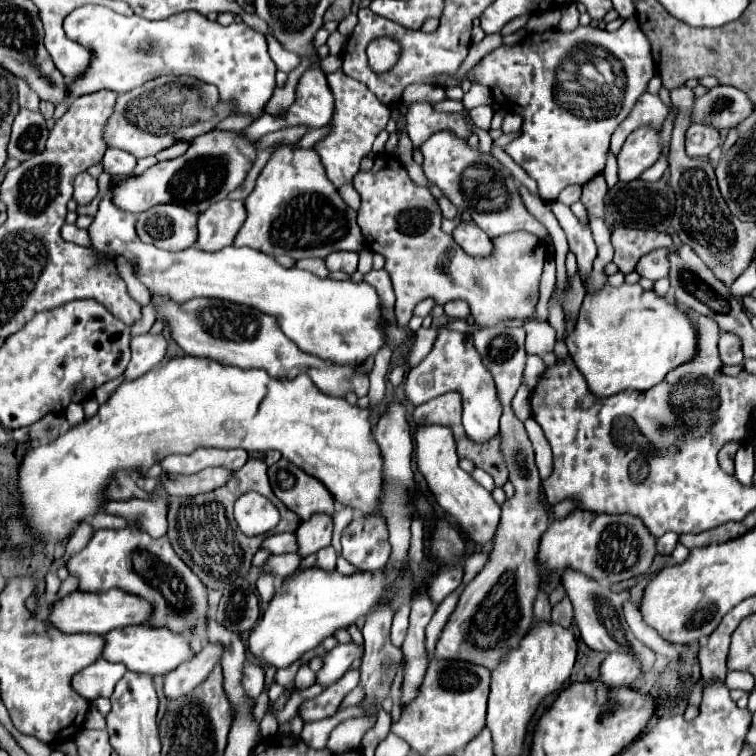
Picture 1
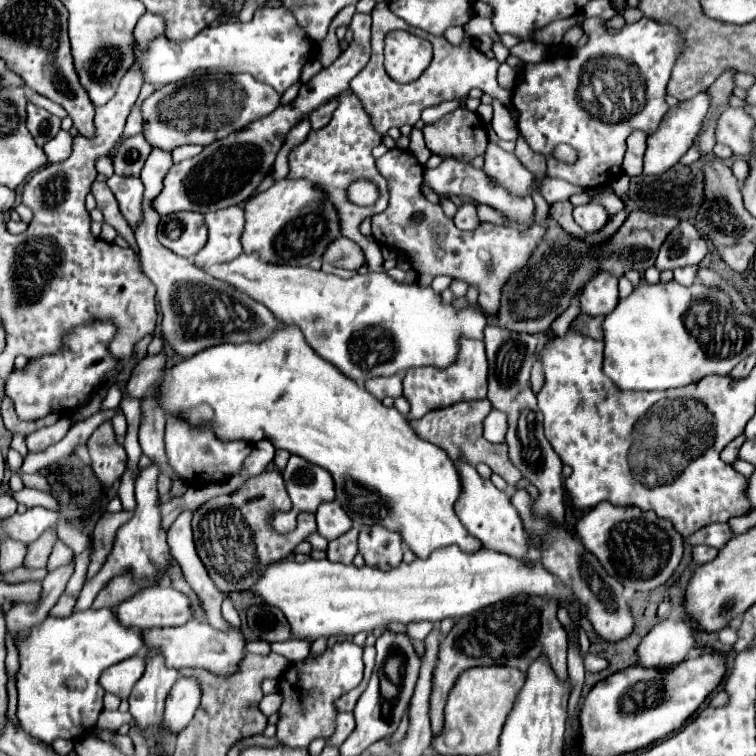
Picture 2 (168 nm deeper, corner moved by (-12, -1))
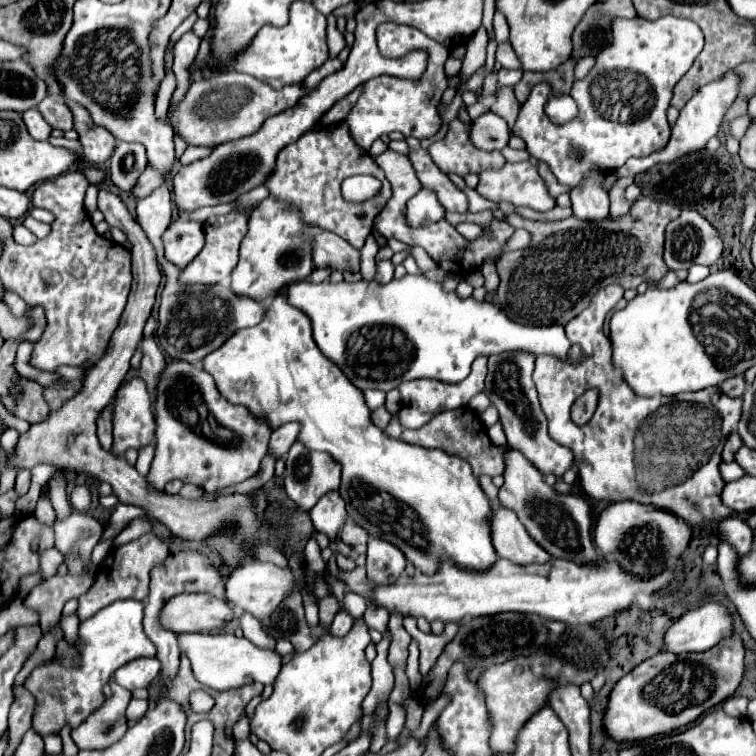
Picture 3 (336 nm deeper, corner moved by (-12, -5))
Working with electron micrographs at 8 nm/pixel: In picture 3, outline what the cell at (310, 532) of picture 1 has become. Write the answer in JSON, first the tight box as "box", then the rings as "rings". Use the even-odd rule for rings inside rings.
{"box":[310,492,346,542],"rings":[[[328,492],[328,496],[322,496],[310,510],[310,516],[316,530],[326,534],[330,542],[334,542],[346,522],[346,504],[338,492]]]}

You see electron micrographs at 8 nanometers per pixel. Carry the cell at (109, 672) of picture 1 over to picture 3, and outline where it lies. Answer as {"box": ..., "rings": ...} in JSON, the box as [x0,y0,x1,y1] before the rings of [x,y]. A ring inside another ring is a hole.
{"box":[114,658,160,690],"rings":[[[136,658],[128,664],[124,664],[122,668],[118,668],[114,672],[114,682],[120,684],[126,690],[134,690],[134,688],[148,688],[150,682],[158,676],[160,672],[160,662],[156,658]]]}

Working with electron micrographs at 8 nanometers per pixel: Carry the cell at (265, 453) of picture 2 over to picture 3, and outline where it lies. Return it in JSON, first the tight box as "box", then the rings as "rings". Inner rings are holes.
{"box":[268,424,300,458],"rings":[[[284,424],[278,430],[274,430],[268,442],[268,454],[274,458],[282,458],[288,452],[288,448],[294,444],[298,430],[300,430],[298,424]]]}

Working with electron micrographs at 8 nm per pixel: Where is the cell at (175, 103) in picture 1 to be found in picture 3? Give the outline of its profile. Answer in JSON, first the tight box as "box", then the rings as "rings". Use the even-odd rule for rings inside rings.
{"box":[168,72,306,148],"rings":[[[240,72],[208,74],[190,84],[184,98],[176,104],[172,112],[168,112],[168,122],[174,134],[180,134],[188,146],[212,148],[230,140],[250,136],[262,126],[266,118],[294,106],[304,94],[306,90],[300,84],[290,84],[288,88],[274,90],[272,86],[256,80],[254,76]]]}

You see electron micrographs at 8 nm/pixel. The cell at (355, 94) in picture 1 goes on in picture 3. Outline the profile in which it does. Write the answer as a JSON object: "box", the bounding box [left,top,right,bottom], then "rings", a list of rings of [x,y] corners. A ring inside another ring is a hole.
{"box":[266,122,392,250],"rings":[[[344,122],[320,128],[318,132],[306,132],[304,136],[300,136],[300,140],[282,148],[276,158],[276,170],[272,172],[272,176],[268,176],[266,186],[270,194],[276,194],[276,198],[296,206],[304,214],[308,224],[316,224],[328,232],[338,234],[358,250],[364,244],[366,234],[372,232],[372,220],[380,214],[380,210],[392,196],[392,188],[384,178],[382,168],[368,156],[362,146],[352,140],[350,128]],[[354,174],[376,176],[382,182],[382,192],[374,200],[368,200],[364,204],[344,202],[340,184],[344,178]]]}

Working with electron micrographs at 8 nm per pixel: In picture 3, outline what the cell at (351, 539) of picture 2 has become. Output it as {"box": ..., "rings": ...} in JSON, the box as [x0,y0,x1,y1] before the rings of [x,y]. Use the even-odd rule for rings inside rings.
{"box":[340,520,368,554],"rings":[[[348,520],[344,524],[344,528],[340,532],[340,540],[352,548],[352,554],[364,554],[366,552],[368,534],[358,524],[352,524],[352,520]]]}

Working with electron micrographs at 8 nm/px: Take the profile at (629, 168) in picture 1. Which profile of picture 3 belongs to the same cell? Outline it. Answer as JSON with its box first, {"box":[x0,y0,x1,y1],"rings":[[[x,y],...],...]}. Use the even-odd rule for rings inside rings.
{"box":[614,70,738,178],"rings":[[[734,70],[726,72],[724,78],[702,86],[702,88],[698,90],[698,94],[694,94],[694,96],[688,100],[688,104],[680,110],[678,120],[672,124],[670,142],[666,144],[664,150],[654,152],[652,156],[646,156],[646,158],[632,158],[632,160],[628,160],[622,168],[618,168],[614,174],[616,174],[618,178],[624,178],[624,176],[634,178],[634,176],[638,176],[638,174],[650,170],[650,168],[656,166],[656,164],[670,164],[670,162],[674,162],[674,160],[678,160],[678,158],[682,158],[682,156],[688,156],[688,154],[694,154],[694,152],[702,150],[704,144],[706,144],[712,136],[716,136],[716,132],[718,132],[718,128],[720,128],[720,122],[722,122],[722,118],[724,118],[728,106],[730,106],[732,100],[736,98],[736,92],[738,92],[738,76],[734,74]]]}

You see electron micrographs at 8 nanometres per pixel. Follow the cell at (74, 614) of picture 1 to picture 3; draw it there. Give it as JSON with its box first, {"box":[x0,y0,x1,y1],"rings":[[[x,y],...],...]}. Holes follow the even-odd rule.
{"box":[160,594,230,632],"rings":[[[212,594],[172,596],[160,612],[160,624],[172,632],[210,632],[230,618],[230,606]]]}

